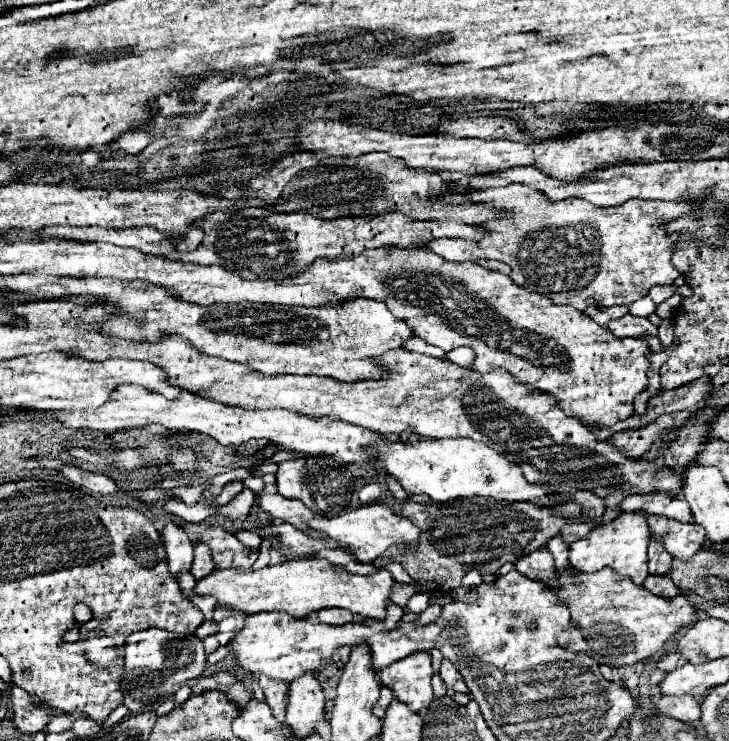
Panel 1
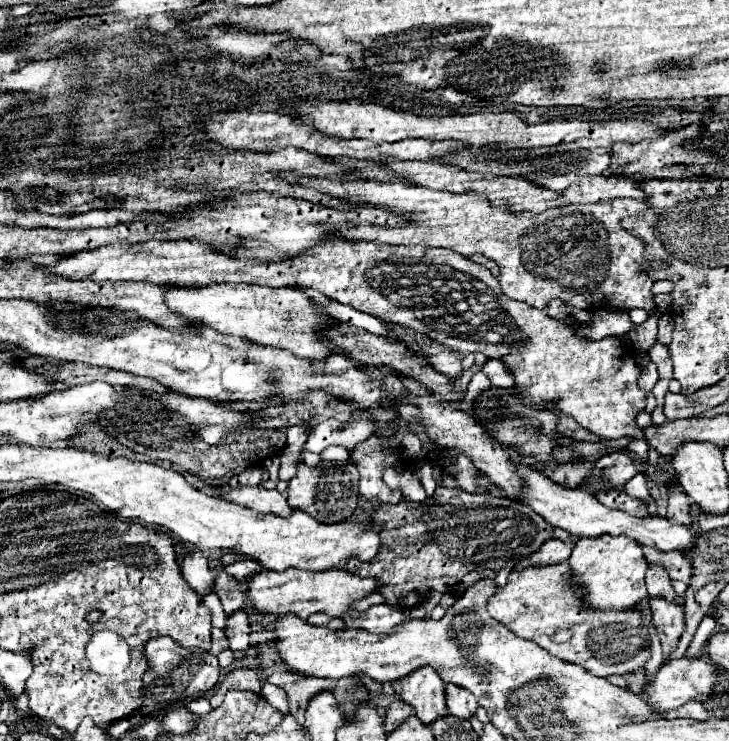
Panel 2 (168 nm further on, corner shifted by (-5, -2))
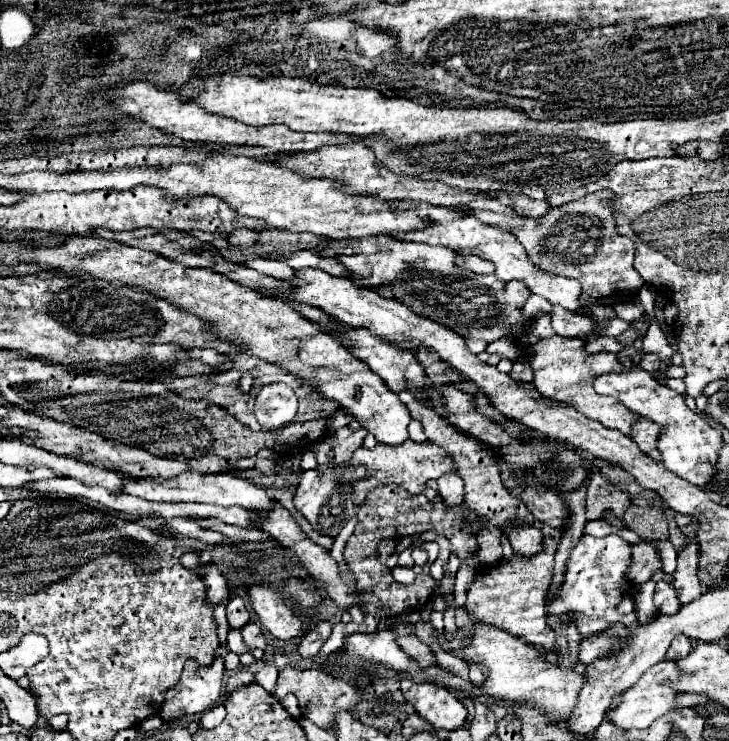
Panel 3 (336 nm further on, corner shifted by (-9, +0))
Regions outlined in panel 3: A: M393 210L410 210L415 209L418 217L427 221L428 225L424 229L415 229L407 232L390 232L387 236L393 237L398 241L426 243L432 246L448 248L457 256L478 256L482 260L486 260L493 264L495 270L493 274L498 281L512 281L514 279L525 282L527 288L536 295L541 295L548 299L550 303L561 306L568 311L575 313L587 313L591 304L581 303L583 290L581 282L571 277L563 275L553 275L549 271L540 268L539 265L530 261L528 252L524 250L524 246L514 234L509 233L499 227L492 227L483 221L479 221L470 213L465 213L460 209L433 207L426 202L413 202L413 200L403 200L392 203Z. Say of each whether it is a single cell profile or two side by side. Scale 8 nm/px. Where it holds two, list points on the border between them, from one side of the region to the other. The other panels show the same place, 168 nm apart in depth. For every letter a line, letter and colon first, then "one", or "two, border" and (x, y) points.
A: one

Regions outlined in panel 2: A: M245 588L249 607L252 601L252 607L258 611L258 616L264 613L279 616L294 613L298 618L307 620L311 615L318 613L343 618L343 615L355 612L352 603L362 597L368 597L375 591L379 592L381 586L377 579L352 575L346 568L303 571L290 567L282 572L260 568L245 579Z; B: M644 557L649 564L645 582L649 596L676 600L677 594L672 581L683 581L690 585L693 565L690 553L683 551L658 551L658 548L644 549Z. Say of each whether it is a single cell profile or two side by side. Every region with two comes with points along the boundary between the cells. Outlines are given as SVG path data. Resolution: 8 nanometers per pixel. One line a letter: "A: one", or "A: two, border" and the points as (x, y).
A: one
B: two, border (649, 564), (661, 564), (665, 568), (666, 573), (673, 579)

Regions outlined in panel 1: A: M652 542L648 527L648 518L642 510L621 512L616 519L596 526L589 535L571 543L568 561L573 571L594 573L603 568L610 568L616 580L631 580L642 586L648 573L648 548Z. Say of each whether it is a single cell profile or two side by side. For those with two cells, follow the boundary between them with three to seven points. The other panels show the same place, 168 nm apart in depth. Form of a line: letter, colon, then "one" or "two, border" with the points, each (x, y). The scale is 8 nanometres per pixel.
A: one

